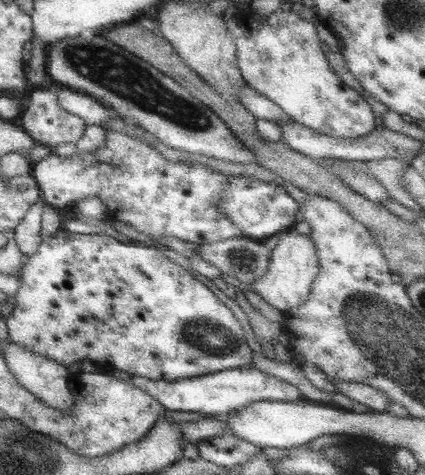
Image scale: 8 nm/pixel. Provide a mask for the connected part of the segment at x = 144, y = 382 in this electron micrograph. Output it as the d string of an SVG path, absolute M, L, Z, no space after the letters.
M250 365L178 380L150 380L136 375L131 375L130 379L169 411L197 412L214 417L227 417L256 402L308 400L296 386Z

